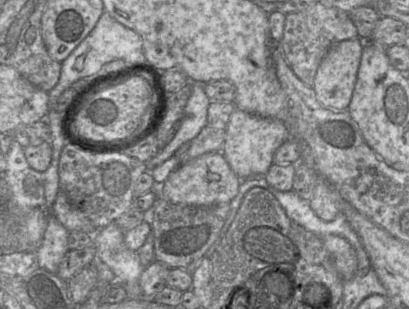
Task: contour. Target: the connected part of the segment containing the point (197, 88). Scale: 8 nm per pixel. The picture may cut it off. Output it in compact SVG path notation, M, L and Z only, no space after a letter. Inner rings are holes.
M191 82L192 93L184 108L178 131L174 138L159 153L146 163L147 171L170 159L185 143L190 143L207 126L208 107L212 101L207 97L202 84Z

